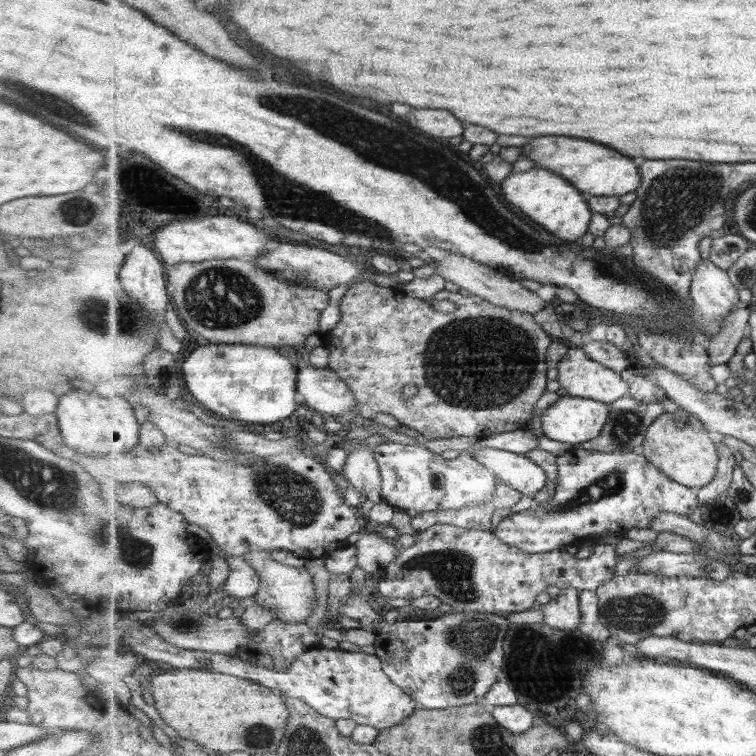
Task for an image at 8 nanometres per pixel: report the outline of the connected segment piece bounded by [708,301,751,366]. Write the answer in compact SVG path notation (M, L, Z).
M740 302L722 322L722 330L710 339L708 346L709 366L726 364L735 354L735 348L748 334L751 326L750 304Z

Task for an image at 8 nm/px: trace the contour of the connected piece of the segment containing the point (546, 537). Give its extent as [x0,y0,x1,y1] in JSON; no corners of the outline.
[493,446,699,554]

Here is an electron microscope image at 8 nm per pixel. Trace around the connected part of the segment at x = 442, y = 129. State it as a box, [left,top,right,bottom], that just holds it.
[405,108,465,140]

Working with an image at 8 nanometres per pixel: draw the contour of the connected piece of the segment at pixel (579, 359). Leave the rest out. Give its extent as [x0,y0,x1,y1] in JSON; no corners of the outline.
[557,347,630,404]

